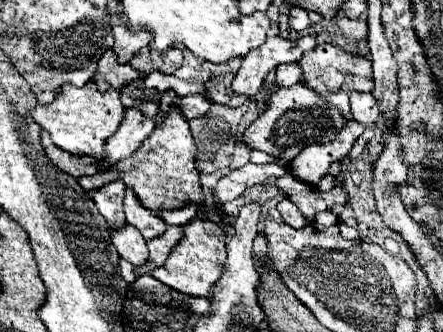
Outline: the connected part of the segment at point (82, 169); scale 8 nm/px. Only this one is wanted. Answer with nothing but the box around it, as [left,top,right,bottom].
[42,130,96,178]

